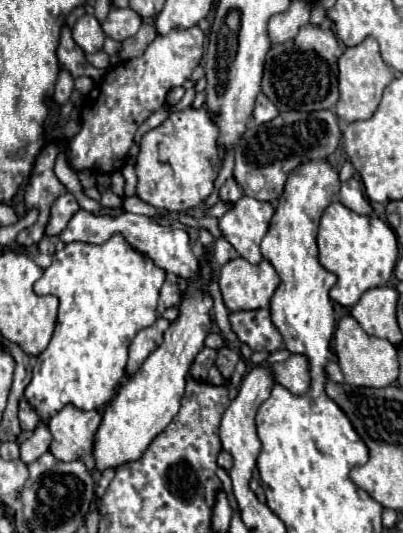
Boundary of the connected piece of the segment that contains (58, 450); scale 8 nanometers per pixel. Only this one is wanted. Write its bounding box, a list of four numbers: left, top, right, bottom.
[47,404,99,462]

